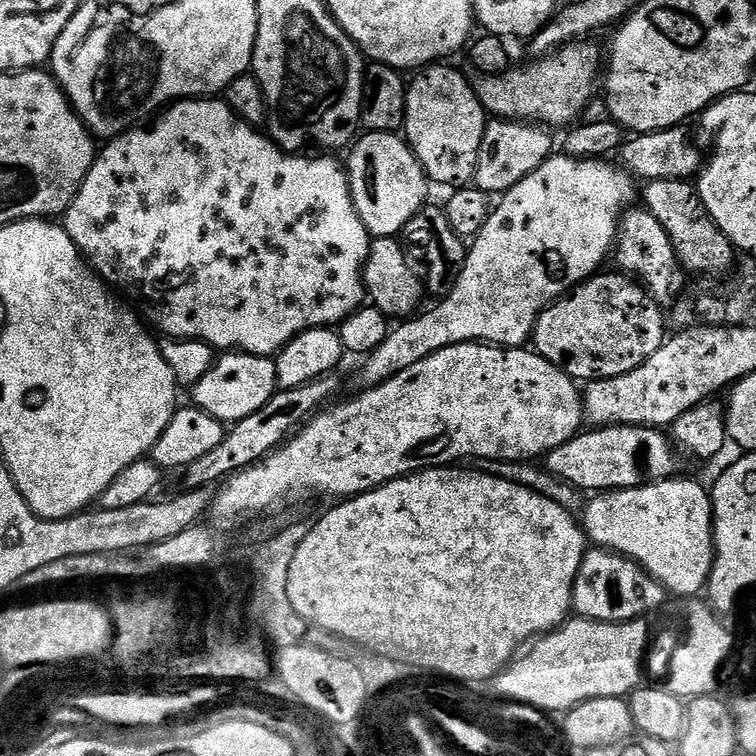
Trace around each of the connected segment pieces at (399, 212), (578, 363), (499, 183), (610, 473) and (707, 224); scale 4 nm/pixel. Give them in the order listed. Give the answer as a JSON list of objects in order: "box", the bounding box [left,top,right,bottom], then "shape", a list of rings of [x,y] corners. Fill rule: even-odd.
[{"box":[346,132,430,237],"shape":[[[390,132],[361,135],[351,145],[350,151],[352,157],[348,164],[346,160],[348,185],[366,230],[373,237],[399,237],[406,222],[425,207],[430,181],[424,175],[424,167],[412,153],[408,141]]]},{"box":[530,275,666,382],"shape":[[[604,275],[593,276],[572,289],[569,295],[552,301],[536,319],[536,328],[530,337],[531,347],[538,355],[577,382],[626,374],[642,366],[666,339],[662,309],[647,291],[627,275]]]},{"box":[475,118,553,194],"shape":[[[492,118],[485,123],[482,146],[478,150],[475,187],[489,194],[509,192],[526,174],[538,170],[553,155],[552,136],[547,127],[535,122]],[[496,192],[496,193],[495,193]]]},{"box":[546,426,677,494],"shape":[[[596,426],[588,431],[592,432],[581,431],[546,457],[548,471],[585,493],[599,494],[617,488],[637,488],[649,481],[667,480],[677,475],[677,449],[663,431],[627,426]]]},{"box":[642,180,737,276],"shape":[[[650,180],[642,188],[643,207],[666,230],[670,242],[680,260],[680,267],[685,273],[696,276],[724,276],[734,268],[737,249],[733,248],[730,238],[722,234],[722,230],[708,217],[704,203],[700,201],[700,193],[686,180]]]}]

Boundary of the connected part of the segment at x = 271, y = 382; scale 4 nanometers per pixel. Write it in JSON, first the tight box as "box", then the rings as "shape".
{"box":[190,350,278,426],"shape":[[[228,350],[212,364],[206,374],[190,390],[191,403],[215,420],[231,426],[242,418],[250,418],[278,391],[276,361],[267,356],[251,356],[248,352]]]}

